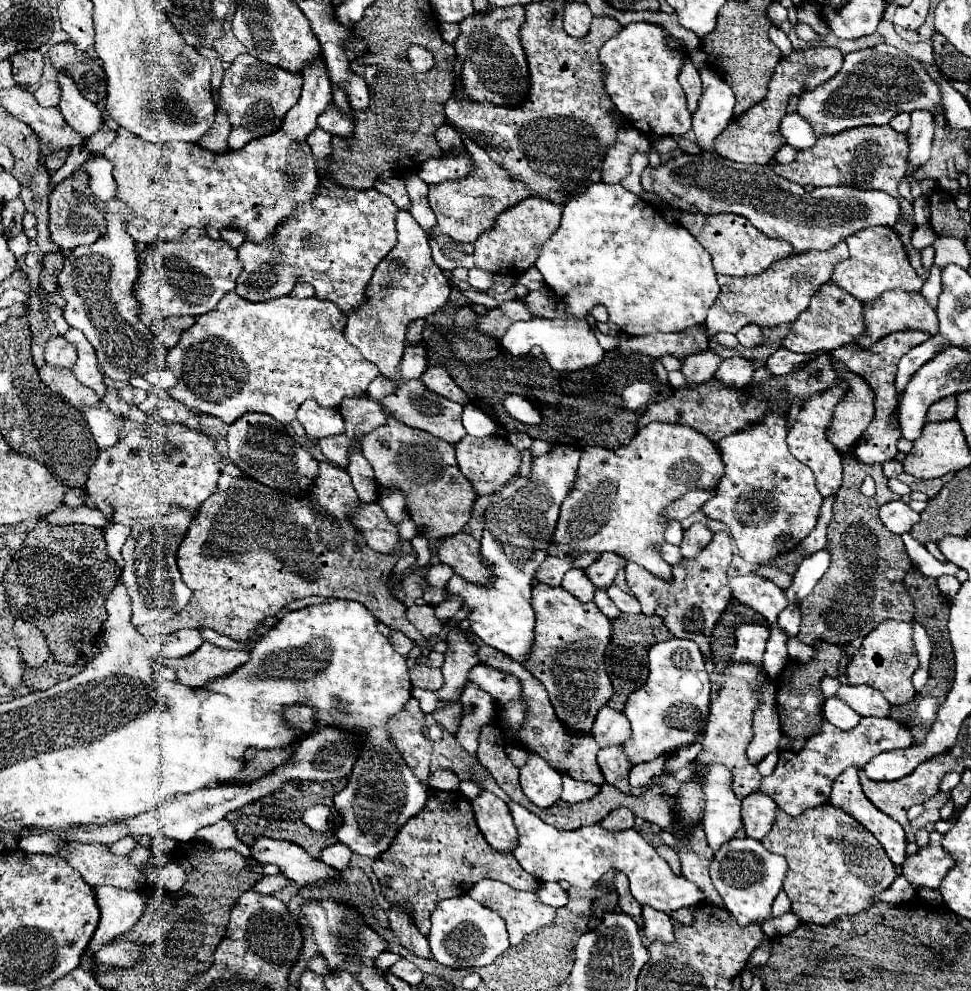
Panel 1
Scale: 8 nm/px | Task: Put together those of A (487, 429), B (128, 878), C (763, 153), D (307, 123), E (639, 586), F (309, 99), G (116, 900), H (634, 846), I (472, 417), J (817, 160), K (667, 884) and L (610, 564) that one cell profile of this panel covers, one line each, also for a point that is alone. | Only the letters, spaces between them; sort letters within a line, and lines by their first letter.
A I
B
C
D F
E
G
H K
J
L

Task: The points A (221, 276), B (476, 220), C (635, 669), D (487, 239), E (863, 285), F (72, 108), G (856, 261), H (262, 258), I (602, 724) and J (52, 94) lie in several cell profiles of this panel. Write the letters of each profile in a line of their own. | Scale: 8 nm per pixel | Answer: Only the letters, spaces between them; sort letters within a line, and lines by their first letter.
A
B
C
D
E G
F
H
I
J

